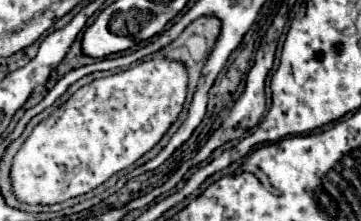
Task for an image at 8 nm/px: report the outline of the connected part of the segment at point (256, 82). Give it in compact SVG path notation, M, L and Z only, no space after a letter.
M256 57L254 59L254 65L246 77L244 93L230 109L228 119L210 134L208 141L198 151L198 155L192 159L192 165L200 164L200 161L204 161L214 149L218 149L220 145L224 145L232 139L240 139L246 131L250 131L252 127L258 125L260 117L266 111L264 81L266 81L268 71L272 69L272 63L274 63L274 57Z

